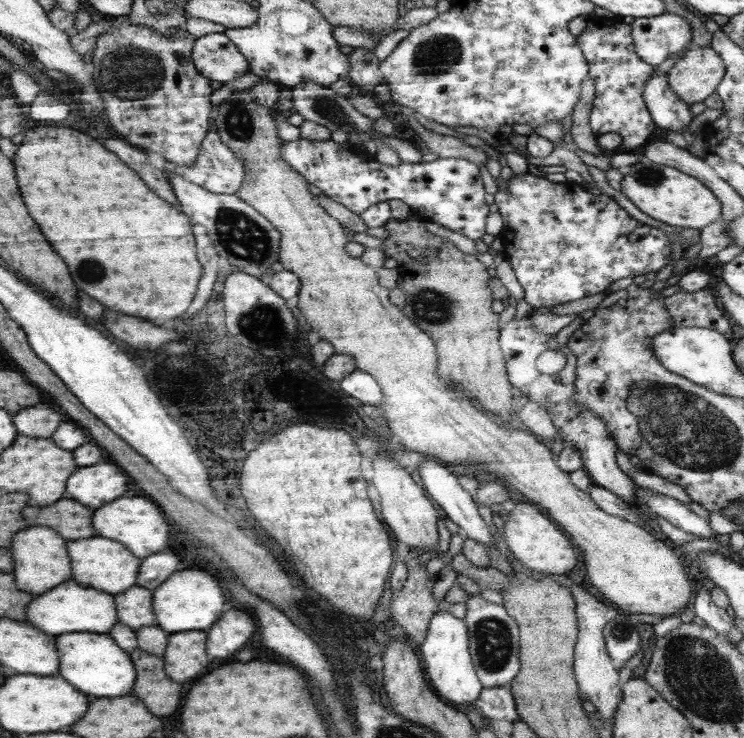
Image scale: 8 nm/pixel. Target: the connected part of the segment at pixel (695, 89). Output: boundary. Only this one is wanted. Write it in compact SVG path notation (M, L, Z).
M693 46L678 59L667 72L671 89L689 105L706 101L724 78L722 56L710 46Z

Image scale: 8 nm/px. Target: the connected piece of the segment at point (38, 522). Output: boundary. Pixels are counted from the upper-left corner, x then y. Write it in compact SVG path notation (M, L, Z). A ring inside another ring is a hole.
M64 498L46 507L29 504L26 508L28 510L24 510L24 518L32 522L32 527L52 527L68 541L96 536L95 525L92 522L94 510L76 499Z

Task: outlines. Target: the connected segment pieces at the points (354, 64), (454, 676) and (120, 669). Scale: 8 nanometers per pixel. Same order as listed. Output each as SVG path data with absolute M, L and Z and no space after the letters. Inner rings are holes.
M355 48L348 55L350 73L347 79L361 92L372 91L381 80L380 61L374 50Z
M440 610L434 618L431 618L431 626L419 648L426 677L440 697L452 704L473 703L478 700L484 686L474 670L469 651L468 627L464 619L454 616L447 610Z
M64 633L56 638L56 646L60 650L60 658L64 658L64 670L60 670L62 678L68 678L74 686L80 686L84 694L106 696L106 698L123 697L131 694L138 680L138 671L131 655L111 637L110 634L98 633Z

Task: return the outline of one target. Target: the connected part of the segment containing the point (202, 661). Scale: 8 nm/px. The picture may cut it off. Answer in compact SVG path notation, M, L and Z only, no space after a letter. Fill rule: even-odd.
M198 630L169 633L168 646L162 656L168 666L168 678L176 678L176 682L184 682L206 674L206 668L210 664L210 658L206 654L206 638L206 632L198 632Z

